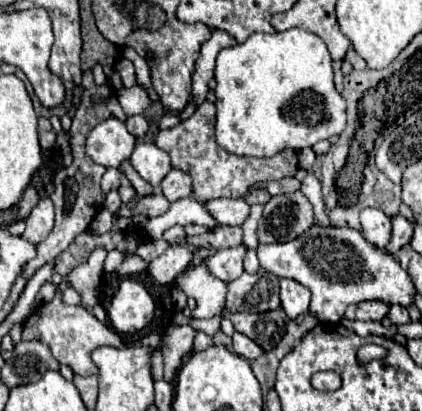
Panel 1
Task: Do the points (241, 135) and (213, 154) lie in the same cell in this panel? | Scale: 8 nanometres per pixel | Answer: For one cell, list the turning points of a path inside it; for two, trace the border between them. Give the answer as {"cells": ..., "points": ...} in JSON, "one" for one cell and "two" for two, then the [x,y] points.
{"cells":"two","points":[[215,104],[215,139],[224,150],[238,156],[256,158],[272,157],[287,149],[297,152]]}

